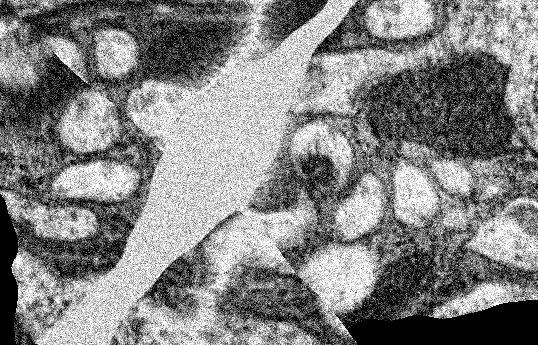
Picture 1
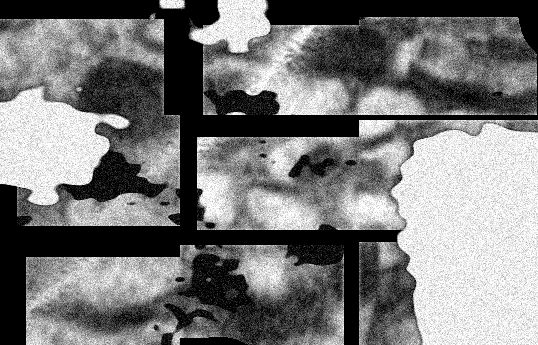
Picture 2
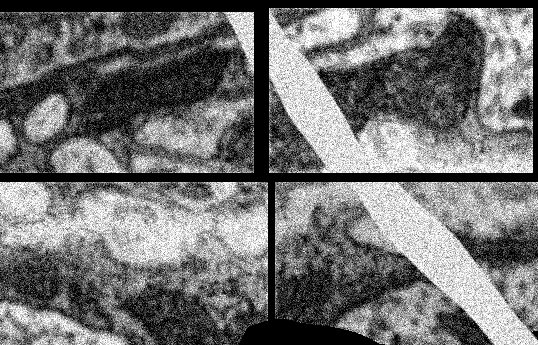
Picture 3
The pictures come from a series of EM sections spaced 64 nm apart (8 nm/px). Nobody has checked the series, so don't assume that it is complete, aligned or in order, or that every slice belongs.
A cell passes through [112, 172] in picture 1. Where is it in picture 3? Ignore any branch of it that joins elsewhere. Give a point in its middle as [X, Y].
[1, 190]

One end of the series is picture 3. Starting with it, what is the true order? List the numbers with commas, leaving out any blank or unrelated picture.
3, 2, 1

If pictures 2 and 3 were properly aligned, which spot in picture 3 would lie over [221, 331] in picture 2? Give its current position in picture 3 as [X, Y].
[344, 315]

